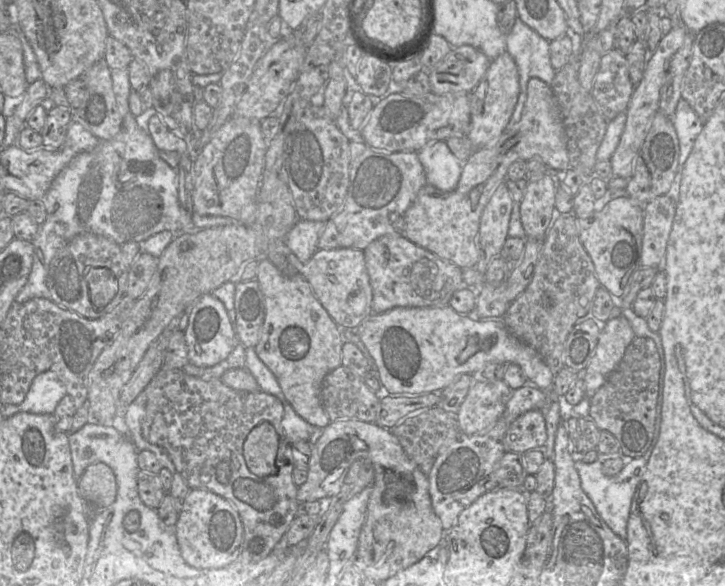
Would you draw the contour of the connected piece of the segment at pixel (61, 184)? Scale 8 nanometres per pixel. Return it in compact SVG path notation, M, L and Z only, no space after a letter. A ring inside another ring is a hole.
M128 68L112 69L113 91L123 122L120 132L110 140L104 140L92 150L76 155L56 176L42 198L46 219L39 226L33 240L35 249L32 269L26 284L16 297L17 303L33 298L50 300L46 285L49 263L58 250L73 237L85 232L105 236L118 245L147 238L168 230L176 234L193 231L194 228L213 228L236 223L230 217L188 214L181 209L178 199L178 173L159 156L151 136L141 119L147 113L135 117L129 107L132 90Z

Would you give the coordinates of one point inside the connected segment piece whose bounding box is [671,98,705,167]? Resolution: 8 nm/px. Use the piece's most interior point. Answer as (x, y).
(688, 125)

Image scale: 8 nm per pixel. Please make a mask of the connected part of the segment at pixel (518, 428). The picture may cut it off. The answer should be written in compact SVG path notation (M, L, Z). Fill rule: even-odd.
M529 410L510 423L504 436L504 451L523 454L542 448L547 441L546 422L540 410Z

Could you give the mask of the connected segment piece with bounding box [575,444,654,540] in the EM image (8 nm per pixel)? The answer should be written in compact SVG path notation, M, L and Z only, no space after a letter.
M650 444L645 454L639 458L633 458L626 462L623 469L615 476L609 477L603 473L603 461L608 456L600 456L593 463L584 463L580 459L575 460L575 468L580 477L581 487L592 501L596 511L607 526L621 539L627 539L628 520L630 517L631 503L636 488L646 472L654 446Z

